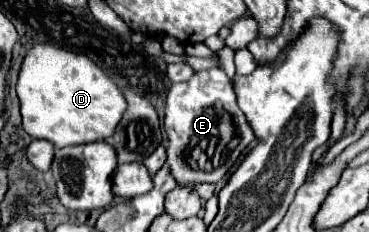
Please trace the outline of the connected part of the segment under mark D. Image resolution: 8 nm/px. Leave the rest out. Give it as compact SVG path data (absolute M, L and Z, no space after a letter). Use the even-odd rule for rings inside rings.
M38 43L26 53L16 93L24 131L32 139L54 143L58 149L108 139L128 107L122 91L94 61L48 43Z

